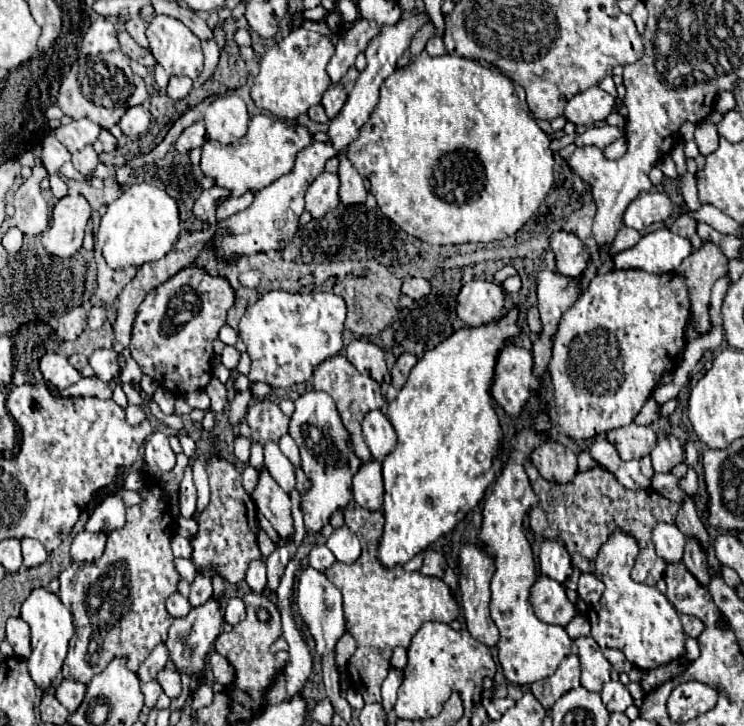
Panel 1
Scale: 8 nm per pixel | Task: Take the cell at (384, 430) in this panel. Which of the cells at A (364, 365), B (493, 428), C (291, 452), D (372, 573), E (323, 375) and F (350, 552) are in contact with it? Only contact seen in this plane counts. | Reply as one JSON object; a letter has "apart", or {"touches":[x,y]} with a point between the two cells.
{"A":"apart","B":{"touches":[394,432]},"C":"apart","D":"apart","E":{"touches":[362,431]},"F":"apart"}

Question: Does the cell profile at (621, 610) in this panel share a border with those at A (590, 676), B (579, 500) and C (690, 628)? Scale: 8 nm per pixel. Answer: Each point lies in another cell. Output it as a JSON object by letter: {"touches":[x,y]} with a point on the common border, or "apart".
{"A":{"touches":[595,640]},"B":{"touches":[635,559]},"C":{"touches":[682,627]}}

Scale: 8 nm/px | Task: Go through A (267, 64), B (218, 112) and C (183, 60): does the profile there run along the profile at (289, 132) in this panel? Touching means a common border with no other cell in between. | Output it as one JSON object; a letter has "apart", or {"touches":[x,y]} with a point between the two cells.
{"A":{"touches":[275,115]},"B":{"touches":[232,141]},"C":"apart"}

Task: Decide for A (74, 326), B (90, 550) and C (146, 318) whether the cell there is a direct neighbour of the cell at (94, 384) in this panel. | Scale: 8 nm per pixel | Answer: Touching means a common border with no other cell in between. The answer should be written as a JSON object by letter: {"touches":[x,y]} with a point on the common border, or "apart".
{"A":"apart","B":"apart","C":"apart"}

